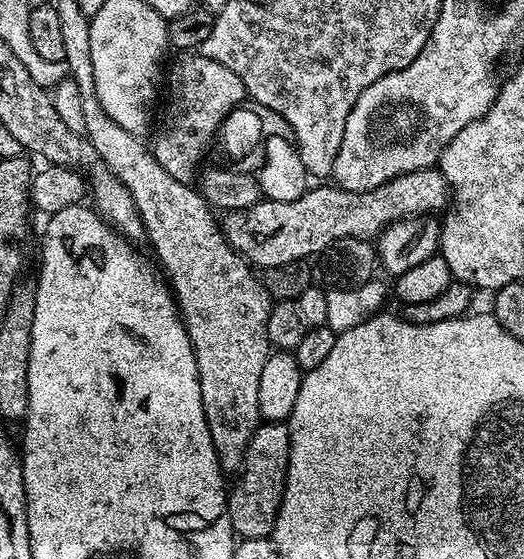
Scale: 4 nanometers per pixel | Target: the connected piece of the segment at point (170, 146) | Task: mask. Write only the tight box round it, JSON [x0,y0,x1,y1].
[151,52,246,182]

